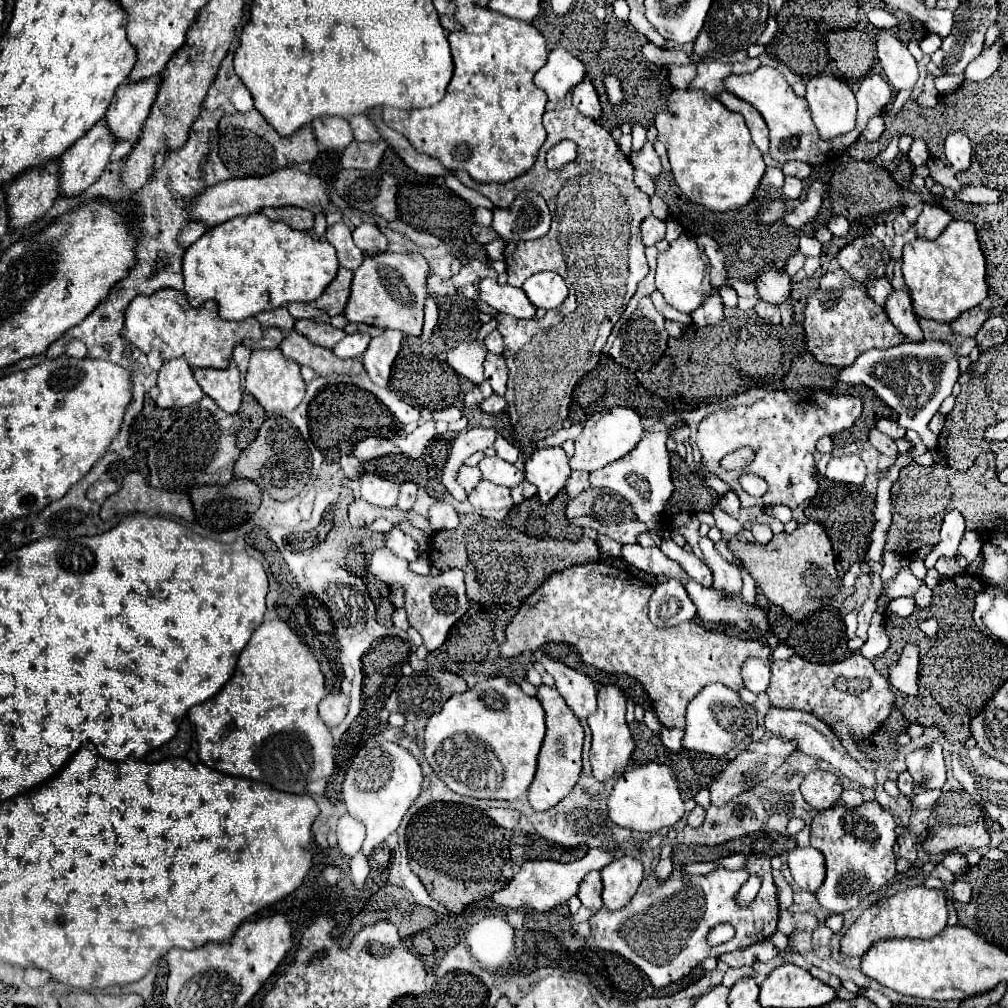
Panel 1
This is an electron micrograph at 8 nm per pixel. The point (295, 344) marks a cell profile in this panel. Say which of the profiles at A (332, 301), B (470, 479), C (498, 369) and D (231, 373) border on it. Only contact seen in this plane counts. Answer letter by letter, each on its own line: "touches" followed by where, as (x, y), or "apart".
A: apart
B: apart
C: apart
D: apart

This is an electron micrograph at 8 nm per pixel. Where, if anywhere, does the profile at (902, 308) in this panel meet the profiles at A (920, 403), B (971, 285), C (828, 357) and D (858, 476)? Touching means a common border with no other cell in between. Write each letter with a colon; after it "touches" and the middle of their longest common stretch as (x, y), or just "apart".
A: touches (914, 341)
B: touches (912, 304)
C: touches (893, 324)
D: apart

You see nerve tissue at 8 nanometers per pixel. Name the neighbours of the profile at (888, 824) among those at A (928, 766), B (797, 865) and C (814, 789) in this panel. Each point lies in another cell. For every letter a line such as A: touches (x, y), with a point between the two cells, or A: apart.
A: apart
B: touches (825, 866)
C: touches (825, 808)

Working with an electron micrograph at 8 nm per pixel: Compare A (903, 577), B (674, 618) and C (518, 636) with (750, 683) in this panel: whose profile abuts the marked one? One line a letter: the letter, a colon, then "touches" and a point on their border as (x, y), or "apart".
A: apart
B: apart
C: touches (744, 662)

